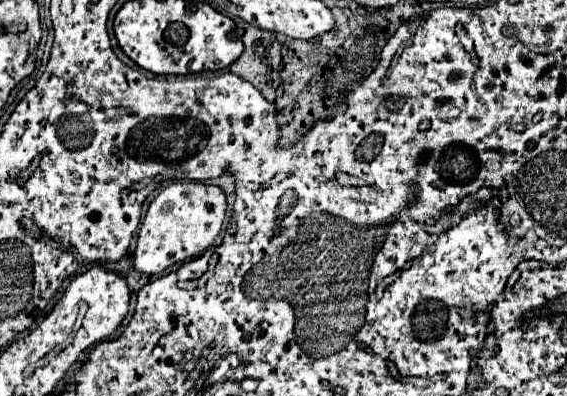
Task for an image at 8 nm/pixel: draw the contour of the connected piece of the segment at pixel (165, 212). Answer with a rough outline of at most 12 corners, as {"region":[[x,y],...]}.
{"region":[[166,186],[142,220],[134,270],[153,275],[206,252],[226,194]]}

